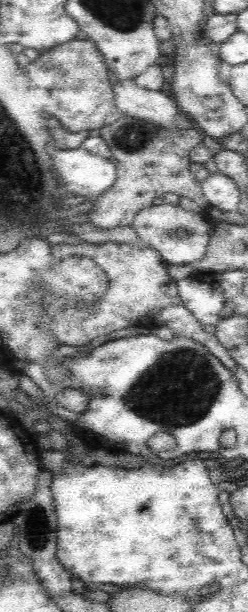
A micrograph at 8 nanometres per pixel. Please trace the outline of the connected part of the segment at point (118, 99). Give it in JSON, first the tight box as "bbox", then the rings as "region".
{"bbox":[112,79,181,127],"region":[[[119,79],[112,87],[114,103],[123,115],[148,120],[163,127],[177,126],[175,116],[181,111],[167,94],[147,90],[139,86],[135,79]]]}

